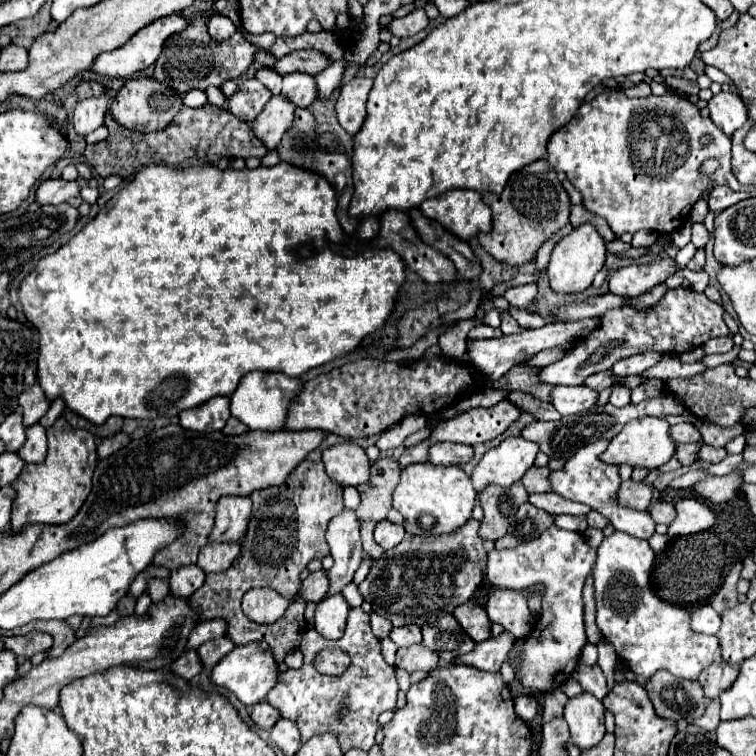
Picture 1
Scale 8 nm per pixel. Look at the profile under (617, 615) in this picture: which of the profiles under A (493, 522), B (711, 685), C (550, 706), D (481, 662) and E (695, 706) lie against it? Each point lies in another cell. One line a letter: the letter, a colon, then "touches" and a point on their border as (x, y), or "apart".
A: apart
B: touches (702, 671)
C: apart
D: apart
E: touches (672, 674)

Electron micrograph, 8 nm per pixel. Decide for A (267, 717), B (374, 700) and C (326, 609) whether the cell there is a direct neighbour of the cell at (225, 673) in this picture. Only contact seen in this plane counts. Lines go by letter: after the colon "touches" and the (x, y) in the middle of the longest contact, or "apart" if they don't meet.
A: touches (257, 702)
B: touches (272, 686)
C: apart

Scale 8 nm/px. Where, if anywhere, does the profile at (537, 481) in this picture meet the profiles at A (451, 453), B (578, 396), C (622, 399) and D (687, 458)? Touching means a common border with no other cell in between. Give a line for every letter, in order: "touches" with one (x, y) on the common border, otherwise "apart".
A: apart
B: apart
C: apart
D: apart

